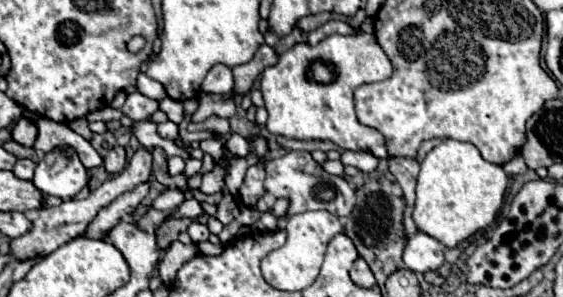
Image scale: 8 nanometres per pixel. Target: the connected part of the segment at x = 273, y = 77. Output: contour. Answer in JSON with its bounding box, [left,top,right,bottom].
[261,34,393,158]

